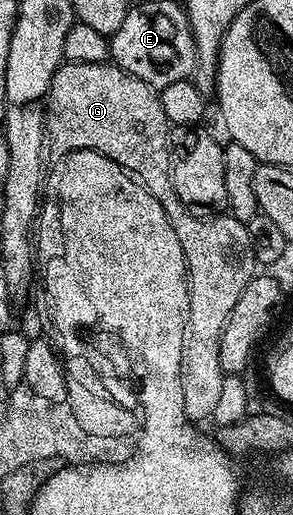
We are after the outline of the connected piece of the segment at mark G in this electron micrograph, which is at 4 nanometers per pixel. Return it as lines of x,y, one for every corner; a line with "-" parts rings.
63,62
58,68
58,72
52,77
50,82
50,90
46,92
44,100
44,122
46,124
46,138
48,140
49,150
62,151
61,153
69,153
71,151
98,151
104,157
108,157
112,161
116,161
116,165
120,165
130,175
133,175
144,189
148,189
148,193
152,193
152,197
156,197
156,201
160,201
160,205
164,209
164,213
170,219
173,228
176,229
176,237
180,237
180,245
184,249
184,257
186,258
186,280
188,281
188,321
186,322
186,332
184,333
184,349
182,350
182,389
186,393
186,407
189,408
190,415
201,416
214,408
215,400
218,399
218,392
224,389
224,381
226,375
220,365
220,337
224,325
228,321
228,317
232,313
232,309
236,305
236,301
240,301
240,293
244,293
244,289
248,285
248,281
254,278
256,274
256,260
254,250
252,249
252,241
250,240
250,229
247,224
242,223
239,219
234,218
229,213
214,213
211,219
197,219
197,214
191,213
186,204
180,201
180,197
174,188
174,182
170,176
170,133
171,124
167,123
164,117
164,111
158,100
155,88
148,86
144,81
140,81
136,77
132,77
128,73
124,73
119,67
105,63
68,63

